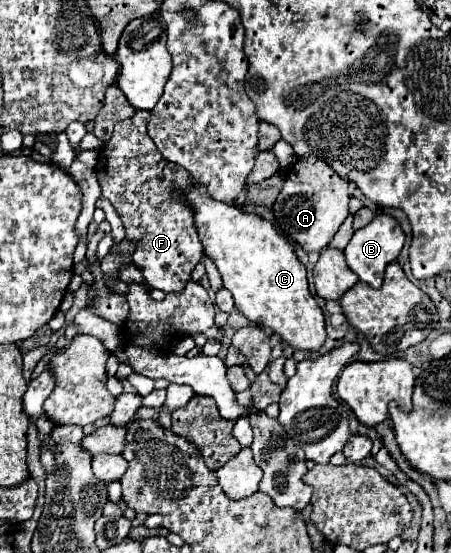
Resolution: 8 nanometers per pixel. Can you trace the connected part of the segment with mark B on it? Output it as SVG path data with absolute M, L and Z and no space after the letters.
M379 214L367 226L363 226L361 230L355 230L351 242L345 246L345 258L349 268L359 276L361 282L367 282L371 288L379 288L383 282L385 266L397 260L403 244L405 244L405 234L401 232L397 220L393 216Z

